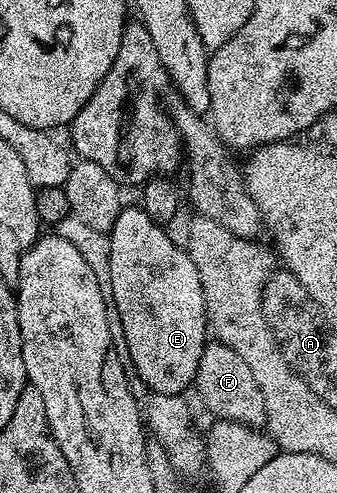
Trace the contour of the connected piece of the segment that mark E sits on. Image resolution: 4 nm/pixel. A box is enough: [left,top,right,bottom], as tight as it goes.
[107,207,209,396]

